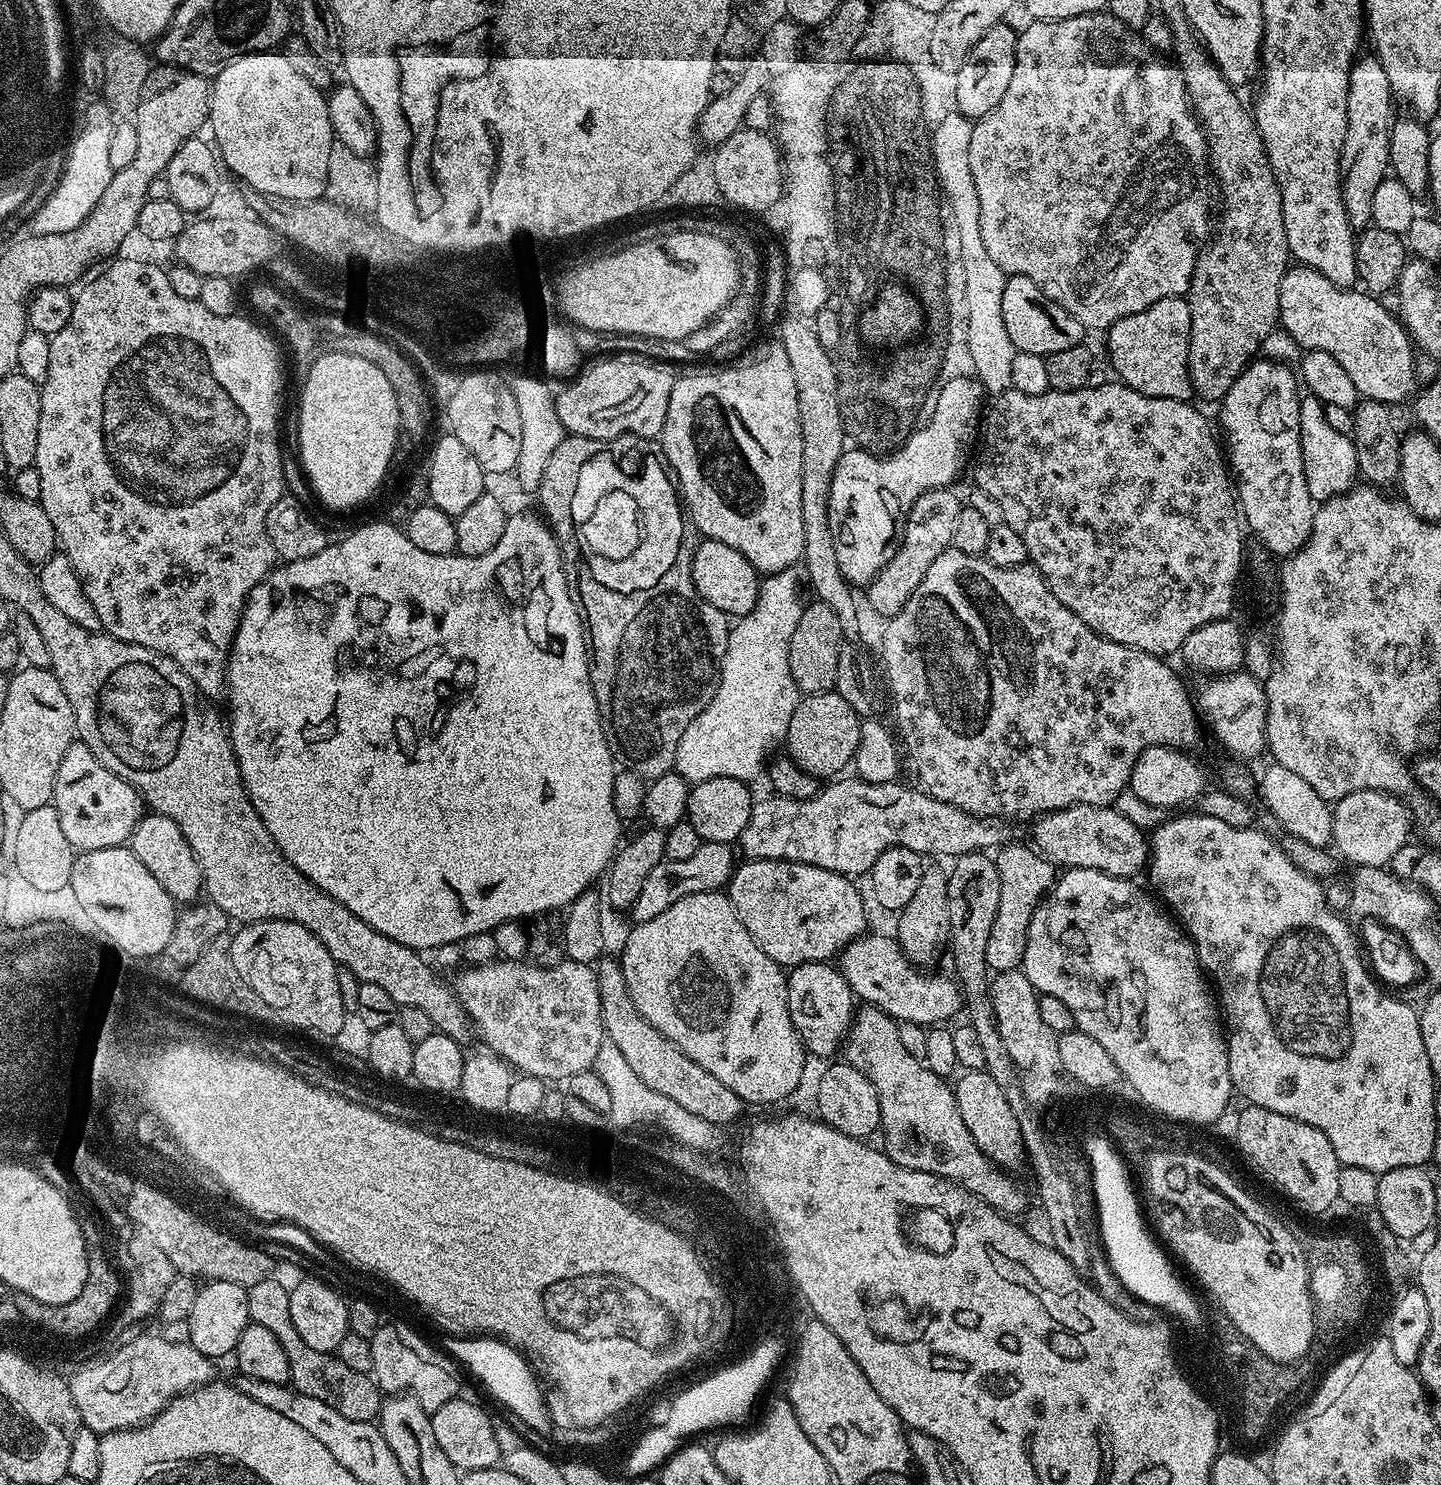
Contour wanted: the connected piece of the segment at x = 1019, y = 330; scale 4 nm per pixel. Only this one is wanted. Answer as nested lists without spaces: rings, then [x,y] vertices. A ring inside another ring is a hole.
[[[1008,276],[1002,290],[1002,318],[1006,322],[1006,334],[1014,342],[1017,353],[1029,352],[1043,358],[1058,350],[1070,350],[1070,346],[1085,339],[1086,329],[1074,314],[1070,314],[1058,302],[1054,302],[1034,281],[1025,276]]]

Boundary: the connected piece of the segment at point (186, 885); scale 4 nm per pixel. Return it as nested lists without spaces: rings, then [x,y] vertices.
[[[159,814],[141,815],[136,829],[132,832],[130,847],[138,862],[142,862],[142,866],[146,866],[146,870],[150,870],[154,878],[158,878],[158,886],[162,886],[162,890],[166,890],[166,894],[170,894],[173,900],[192,902],[201,895],[204,875],[198,858],[194,850],[190,850],[190,842],[186,842],[178,822]]]

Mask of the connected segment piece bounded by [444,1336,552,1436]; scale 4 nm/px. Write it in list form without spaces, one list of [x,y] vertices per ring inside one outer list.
[[[448,1336],[444,1339],[447,1352],[464,1364],[504,1406],[508,1412],[526,1422],[531,1431],[541,1436],[552,1428],[546,1397],[535,1373],[521,1354],[494,1336]]]

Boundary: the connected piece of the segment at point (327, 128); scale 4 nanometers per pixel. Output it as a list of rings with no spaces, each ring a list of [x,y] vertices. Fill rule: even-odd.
[[[279,51],[251,52],[245,56],[239,56],[237,60],[231,60],[229,64],[220,69],[219,74],[211,81],[212,107],[210,109],[210,129],[216,135],[215,143],[218,145],[218,156],[223,167],[228,168],[240,180],[245,180],[247,187],[262,194],[278,195],[296,201],[318,200],[325,195],[327,190],[327,167],[330,163],[331,148],[334,143],[334,135],[330,122],[330,114],[327,112],[328,101],[325,93],[320,93],[311,79],[303,77],[290,66],[286,58]]]

